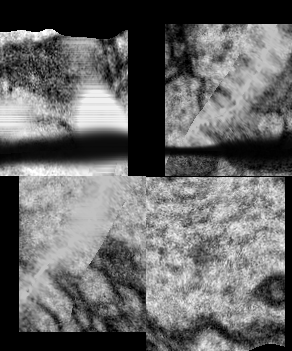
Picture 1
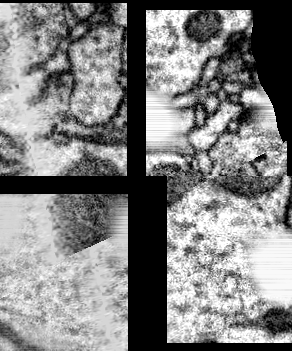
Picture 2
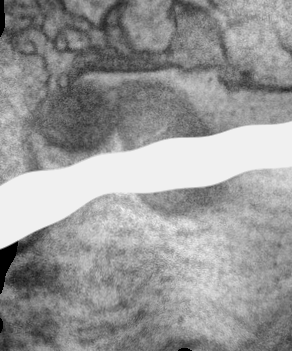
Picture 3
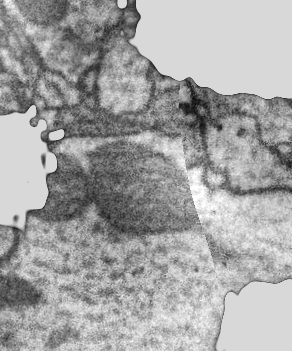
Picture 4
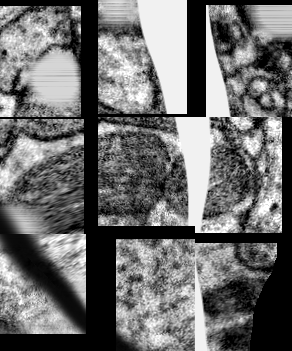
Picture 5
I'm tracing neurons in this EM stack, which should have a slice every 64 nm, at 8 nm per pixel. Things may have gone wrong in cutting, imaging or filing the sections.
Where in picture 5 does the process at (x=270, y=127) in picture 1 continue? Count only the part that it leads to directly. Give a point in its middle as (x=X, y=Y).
(x=260, y=85)

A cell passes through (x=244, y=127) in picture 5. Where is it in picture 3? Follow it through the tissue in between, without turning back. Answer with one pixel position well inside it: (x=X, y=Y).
(x=59, y=63)

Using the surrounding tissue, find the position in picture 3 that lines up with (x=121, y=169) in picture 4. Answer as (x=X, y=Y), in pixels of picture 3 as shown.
(x=144, y=104)

